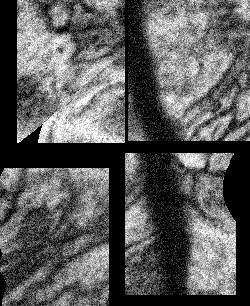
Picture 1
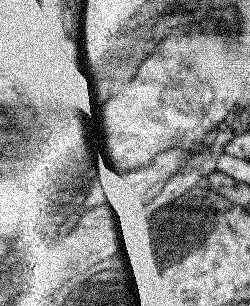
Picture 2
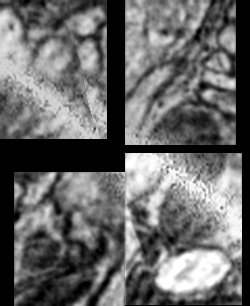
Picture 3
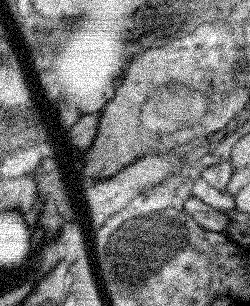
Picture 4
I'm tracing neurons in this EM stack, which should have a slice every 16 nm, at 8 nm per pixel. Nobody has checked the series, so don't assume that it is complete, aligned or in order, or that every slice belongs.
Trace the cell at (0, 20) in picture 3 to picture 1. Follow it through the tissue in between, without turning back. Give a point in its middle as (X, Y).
(21, 97)

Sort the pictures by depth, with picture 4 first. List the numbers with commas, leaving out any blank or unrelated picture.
4, 3, 1, 2

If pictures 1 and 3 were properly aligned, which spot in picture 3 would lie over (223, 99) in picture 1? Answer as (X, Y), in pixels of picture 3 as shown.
(208, 41)

